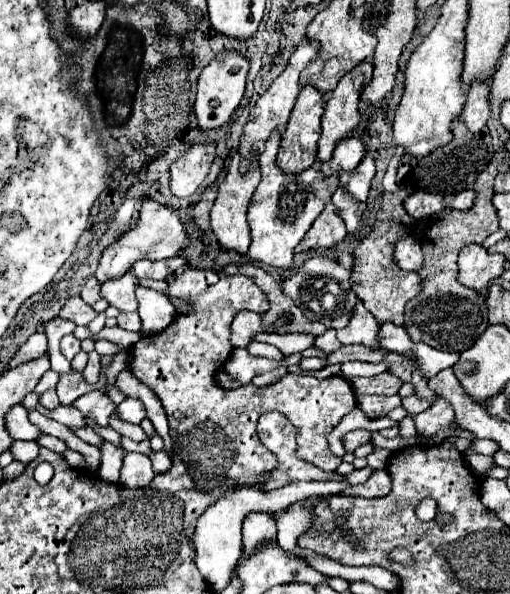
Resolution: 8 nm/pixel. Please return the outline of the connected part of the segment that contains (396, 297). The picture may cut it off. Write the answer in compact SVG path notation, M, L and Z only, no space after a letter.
M399 189L395 193L383 193L381 207L377 211L377 221L373 225L373 231L361 239L361 243L355 249L355 263L351 269L351 289L357 293L357 297L365 303L365 307L373 313L373 317L383 323L391 321L395 325L403 325L403 309L409 299L413 299L421 291L421 279L417 273L401 271L393 259L393 243L405 235L409 235L409 221L407 211L403 209L403 199L409 193L405 189Z

